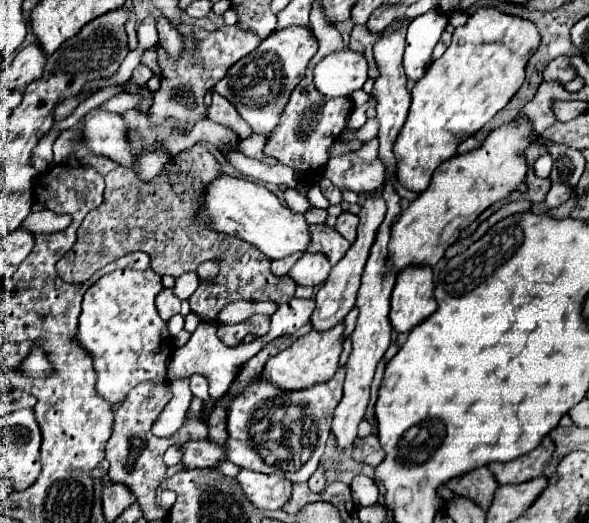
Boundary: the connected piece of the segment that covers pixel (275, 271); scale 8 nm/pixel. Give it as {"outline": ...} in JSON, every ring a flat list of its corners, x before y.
{"outline":[[296,253,296,255,292,255,292,257,286,257,286,259,278,259,278,261,272,261,272,265,270,265,270,269,272,269,272,275,276,275,276,277,282,277,282,275,286,275,290,269,292,269,292,265,298,261,298,257,300,257,302,253]]}

